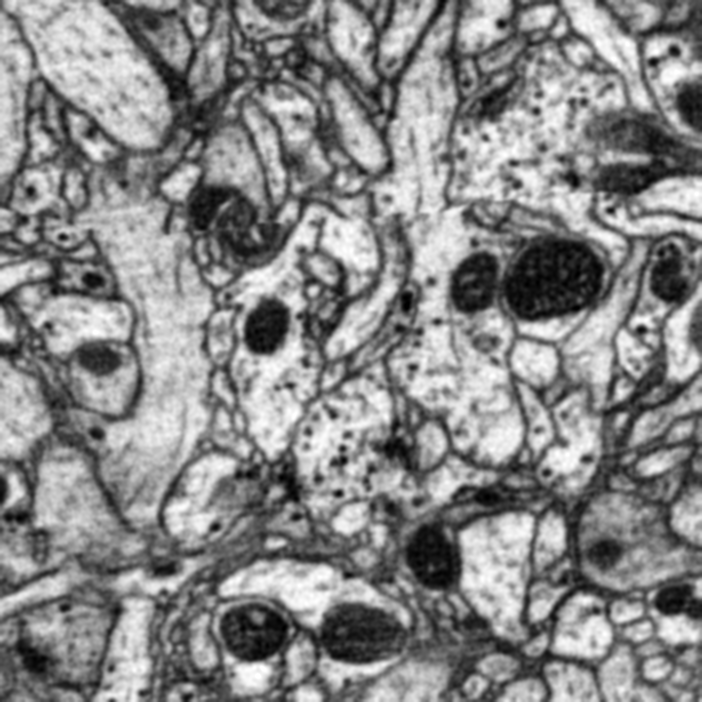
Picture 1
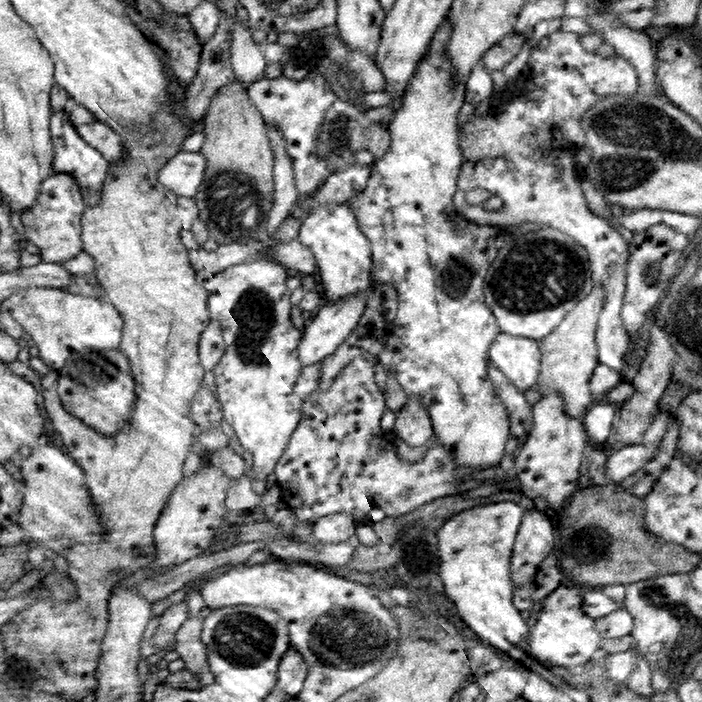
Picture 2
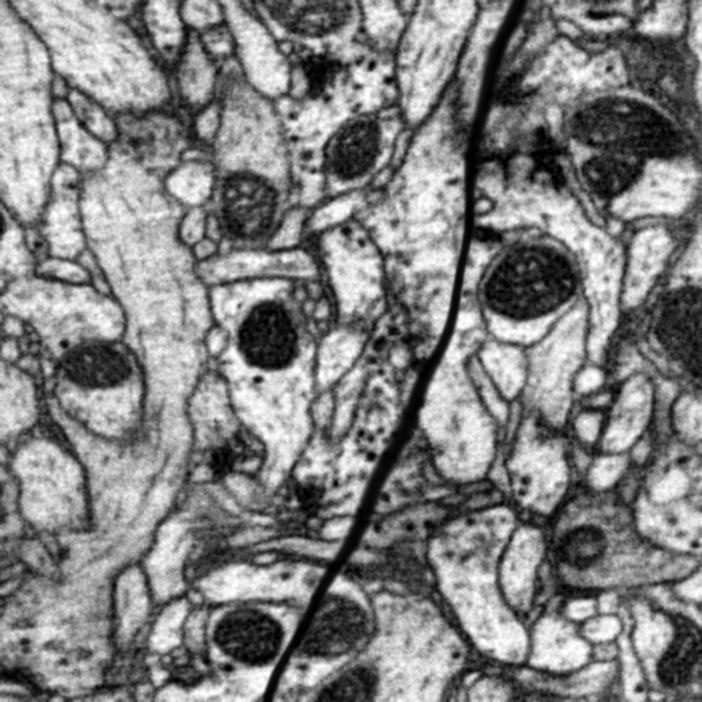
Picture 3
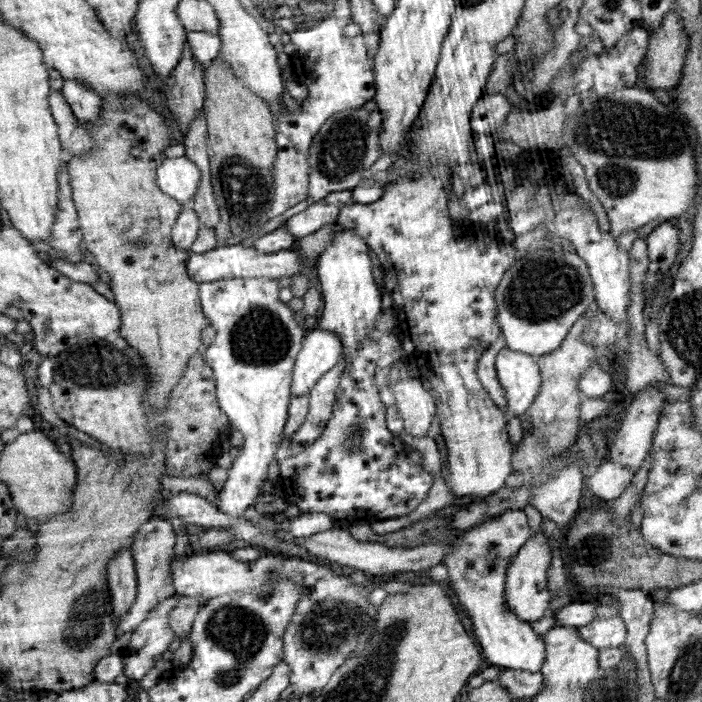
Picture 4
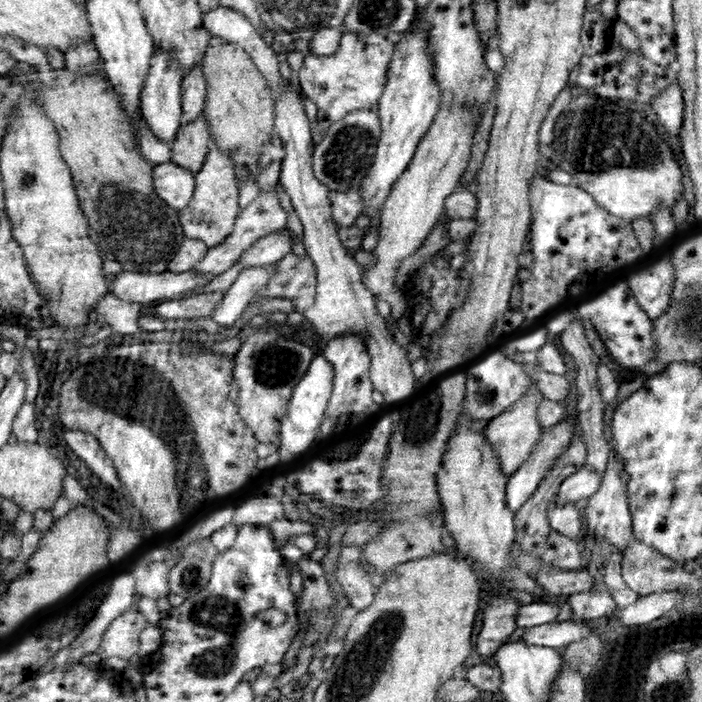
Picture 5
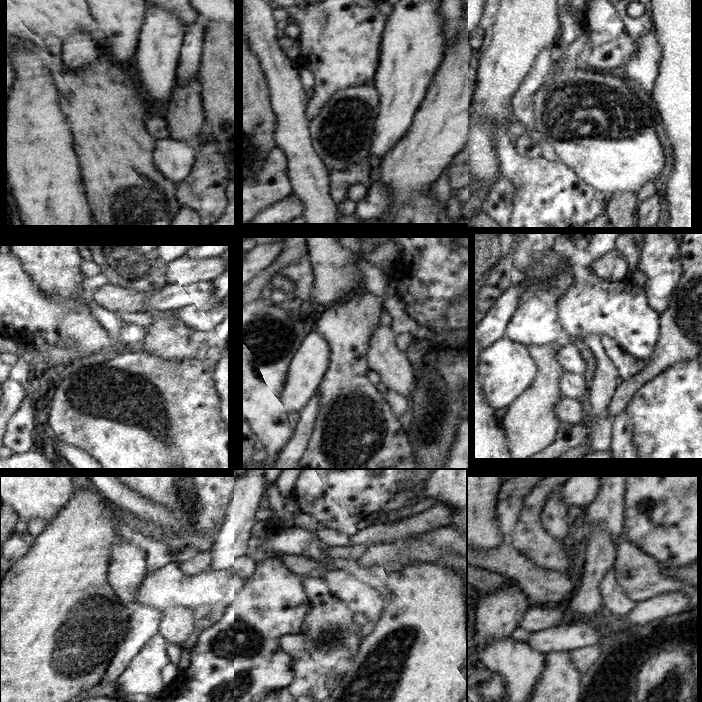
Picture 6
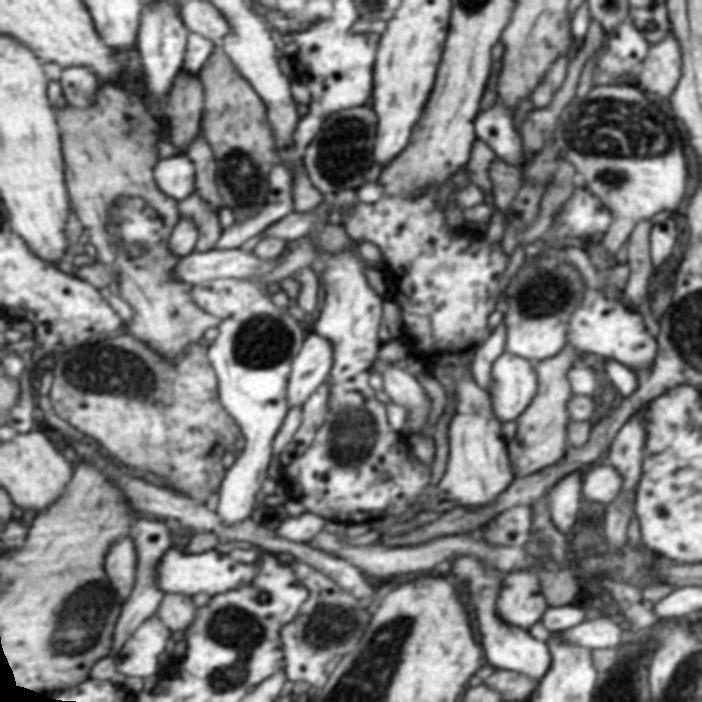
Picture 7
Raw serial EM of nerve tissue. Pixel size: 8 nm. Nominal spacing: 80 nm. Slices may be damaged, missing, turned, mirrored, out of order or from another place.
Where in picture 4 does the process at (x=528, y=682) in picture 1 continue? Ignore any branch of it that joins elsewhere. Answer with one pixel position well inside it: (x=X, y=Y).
(x=492, y=699)

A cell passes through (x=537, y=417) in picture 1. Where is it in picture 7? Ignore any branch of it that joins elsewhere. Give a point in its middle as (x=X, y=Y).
(x=492, y=348)

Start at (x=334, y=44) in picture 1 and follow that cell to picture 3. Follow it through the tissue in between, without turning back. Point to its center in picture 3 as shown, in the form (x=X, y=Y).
(x=383, y=21)

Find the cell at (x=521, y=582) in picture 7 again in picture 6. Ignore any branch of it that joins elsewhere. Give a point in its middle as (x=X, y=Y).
(x=498, y=615)

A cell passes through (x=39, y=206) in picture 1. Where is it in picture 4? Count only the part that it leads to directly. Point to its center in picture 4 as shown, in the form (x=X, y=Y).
(x=67, y=234)

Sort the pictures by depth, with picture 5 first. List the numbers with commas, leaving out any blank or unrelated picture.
5, 6, 7, 4, 3, 2, 1

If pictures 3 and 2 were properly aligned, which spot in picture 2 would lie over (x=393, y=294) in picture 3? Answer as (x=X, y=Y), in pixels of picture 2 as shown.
(x=379, y=283)

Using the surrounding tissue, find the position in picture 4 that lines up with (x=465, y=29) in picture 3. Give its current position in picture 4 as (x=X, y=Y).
(x=446, y=22)

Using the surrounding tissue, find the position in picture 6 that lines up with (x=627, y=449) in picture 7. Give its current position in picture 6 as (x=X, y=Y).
(x=627, y=430)

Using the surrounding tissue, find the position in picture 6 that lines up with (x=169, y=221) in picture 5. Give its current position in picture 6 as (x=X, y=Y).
(x=166, y=196)

